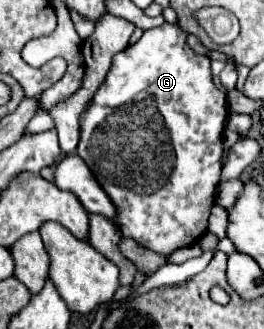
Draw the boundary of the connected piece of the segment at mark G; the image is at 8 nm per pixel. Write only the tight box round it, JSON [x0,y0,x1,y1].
[76,22,228,254]

